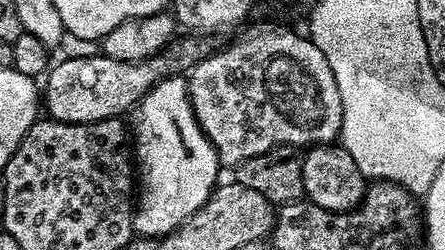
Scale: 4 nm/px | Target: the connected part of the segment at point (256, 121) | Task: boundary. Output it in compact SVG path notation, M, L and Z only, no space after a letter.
M258 26L251 34L244 35L239 42L234 42L231 46L224 47L223 50L215 49L204 60L200 60L190 67L188 71L190 103L200 128L214 146L214 151L218 153L218 161L223 167L236 168L244 160L248 160L252 156L260 156L274 146L292 146L295 148L325 146L333 143L341 135L342 105L340 104L340 88L336 88L336 76L332 76L332 68L328 68L328 60L324 60L324 52L320 52L320 48L316 48L314 41L305 33L302 34L297 34L294 30L285 30L282 26Z

